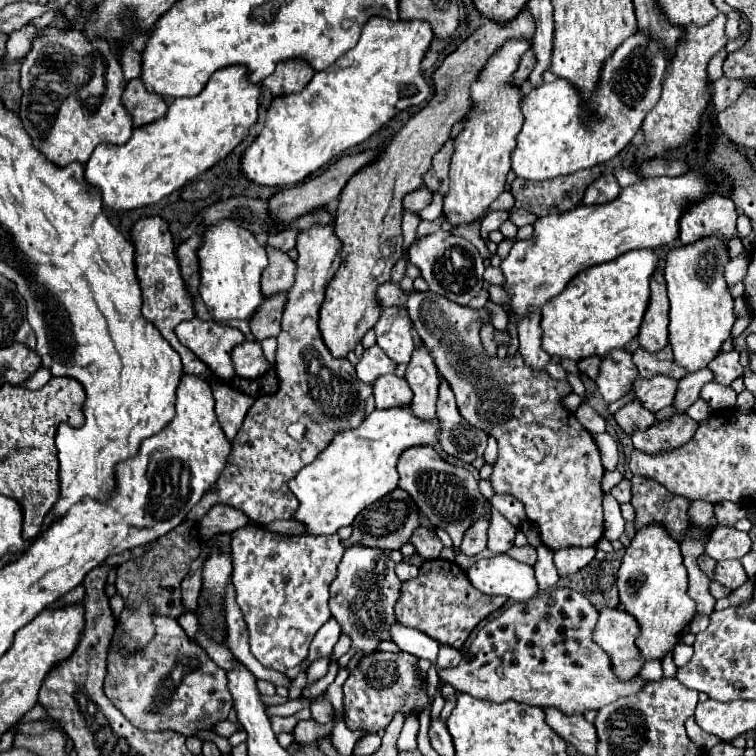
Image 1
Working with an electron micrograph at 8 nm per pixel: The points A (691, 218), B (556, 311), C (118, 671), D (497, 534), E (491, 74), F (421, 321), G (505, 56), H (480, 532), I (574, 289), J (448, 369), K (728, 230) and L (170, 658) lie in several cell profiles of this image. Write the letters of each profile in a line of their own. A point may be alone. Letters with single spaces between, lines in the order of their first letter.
A K
B I
C L
D
E G
F J
H

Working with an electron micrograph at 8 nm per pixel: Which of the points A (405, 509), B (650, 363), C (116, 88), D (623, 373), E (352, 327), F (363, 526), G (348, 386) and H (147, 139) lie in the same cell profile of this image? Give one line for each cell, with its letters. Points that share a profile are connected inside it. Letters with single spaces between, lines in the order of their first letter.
A F
B
C
D
E
G
H

